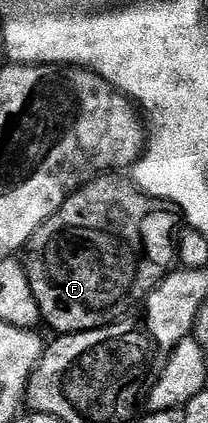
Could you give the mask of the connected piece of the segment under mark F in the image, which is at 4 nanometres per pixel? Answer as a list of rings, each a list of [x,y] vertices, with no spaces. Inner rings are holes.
[[[116,176],[93,177],[91,180],[85,182],[80,189],[70,194],[67,200],[62,204],[62,208],[58,208],[58,212],[54,212],[54,216],[50,216],[50,220],[46,220],[42,223],[38,228],[38,232],[34,232],[34,236],[28,241],[26,247],[26,255],[28,254],[28,258],[26,257],[26,267],[30,292],[34,294],[34,300],[40,309],[43,325],[45,327],[48,325],[50,329],[57,330],[58,333],[64,334],[63,336],[85,334],[87,330],[102,330],[111,327],[111,322],[114,321],[115,318],[122,317],[131,306],[136,306],[139,302],[141,305],[141,303],[147,299],[148,295],[168,277],[170,271],[173,269],[174,263],[177,261],[177,215],[173,213],[171,209],[157,204],[153,199],[149,198],[147,194],[141,194],[127,177],[124,177],[125,179],[112,177]]]

